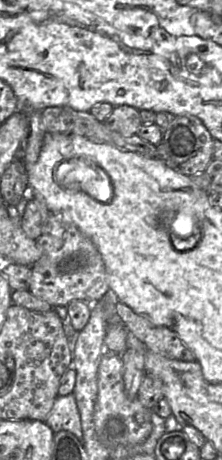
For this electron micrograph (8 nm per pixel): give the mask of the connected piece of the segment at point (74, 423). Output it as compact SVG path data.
M73 393L57 396L45 423L54 433L66 430L73 433L81 442L83 441L80 414Z

